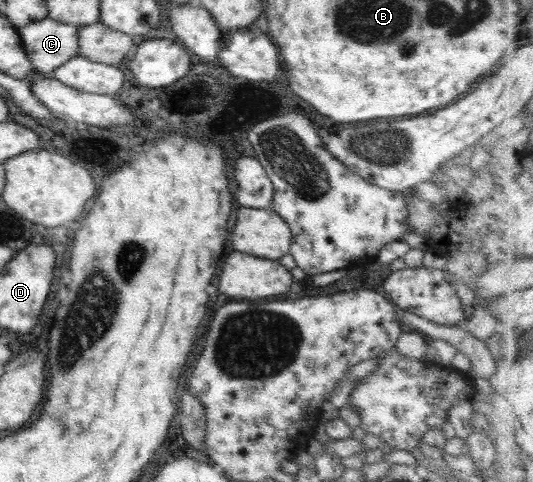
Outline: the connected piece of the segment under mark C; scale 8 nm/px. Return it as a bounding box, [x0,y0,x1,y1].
[17,16,79,75]

